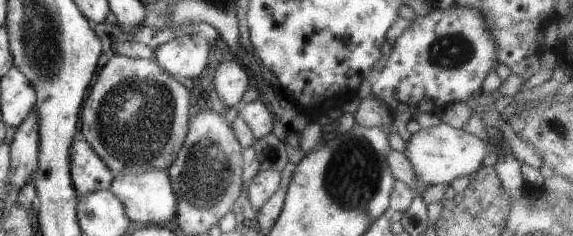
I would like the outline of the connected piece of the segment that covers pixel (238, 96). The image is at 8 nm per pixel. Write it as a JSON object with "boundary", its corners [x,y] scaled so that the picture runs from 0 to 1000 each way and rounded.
{"boundary":[[[384,258],[373,301],[373,369],[401,483],[408,483],[421,449],[435,352],[433,309],[419,267]]]}

